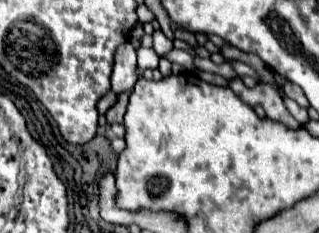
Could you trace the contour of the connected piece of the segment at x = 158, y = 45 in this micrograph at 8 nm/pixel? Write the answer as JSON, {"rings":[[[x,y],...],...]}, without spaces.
{"rings":[[[154,29],[154,33],[152,33],[152,47],[154,47],[154,51],[160,57],[164,57],[170,51],[170,39],[162,33],[162,29]]]}

